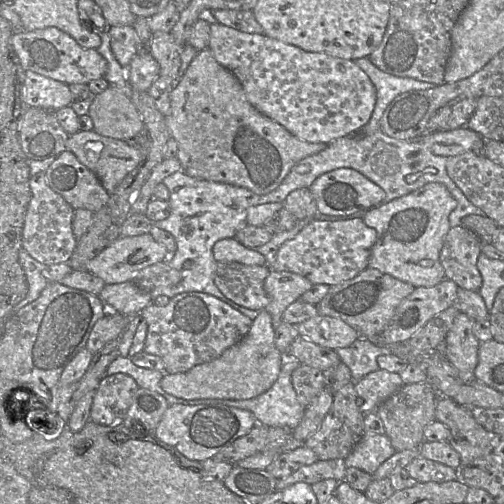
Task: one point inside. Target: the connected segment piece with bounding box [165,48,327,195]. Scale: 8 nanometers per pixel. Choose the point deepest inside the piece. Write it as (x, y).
(221, 137)

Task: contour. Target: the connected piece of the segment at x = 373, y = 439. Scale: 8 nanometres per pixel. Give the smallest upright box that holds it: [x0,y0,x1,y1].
[344,434,395,475]

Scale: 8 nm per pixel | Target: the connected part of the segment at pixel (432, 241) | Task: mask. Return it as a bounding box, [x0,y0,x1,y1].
[362,182,457,288]

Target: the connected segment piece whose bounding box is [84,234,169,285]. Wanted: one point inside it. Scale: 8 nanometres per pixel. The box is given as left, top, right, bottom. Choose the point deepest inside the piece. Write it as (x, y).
(119, 262)

